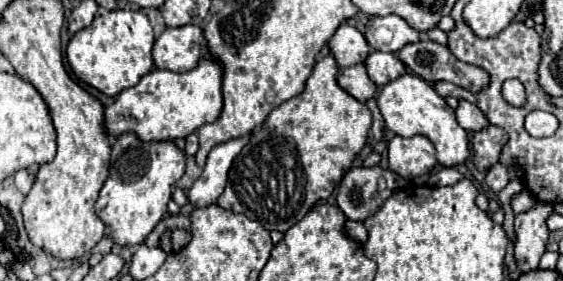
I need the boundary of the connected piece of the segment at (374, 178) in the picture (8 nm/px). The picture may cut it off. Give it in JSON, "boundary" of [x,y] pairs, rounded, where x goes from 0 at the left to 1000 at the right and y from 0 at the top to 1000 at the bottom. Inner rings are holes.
{"boundary":[[[631,594],[620,601],[602,658],[599,737],[623,786],[648,786],[702,665],[716,665],[716,637],[698,609],[677,594]]]}

